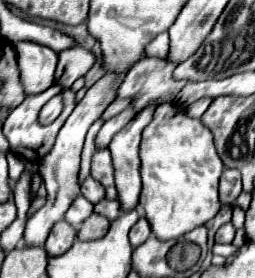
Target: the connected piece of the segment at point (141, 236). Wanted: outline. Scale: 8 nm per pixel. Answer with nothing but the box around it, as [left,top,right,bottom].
[130,218,150,248]

